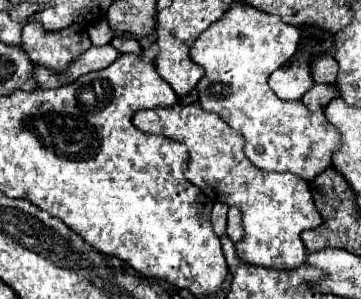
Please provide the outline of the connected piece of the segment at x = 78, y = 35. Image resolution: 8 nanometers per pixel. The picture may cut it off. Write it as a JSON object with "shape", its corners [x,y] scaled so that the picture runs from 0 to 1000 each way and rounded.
{"shape":[[[80,70],[58,104],[58,164],[91,211],[125,211],[136,237],[180,237],[224,171],[252,157],[230,84],[180,90],[180,104],[125,104],[114,77]]]}

